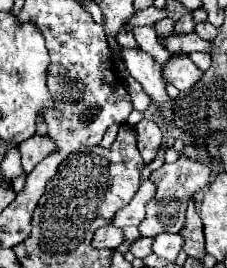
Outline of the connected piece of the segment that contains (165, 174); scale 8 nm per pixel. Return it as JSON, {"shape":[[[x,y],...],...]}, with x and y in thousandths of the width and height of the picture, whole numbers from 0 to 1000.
{"shape":[[[793,582],[767,612],[722,612],[714,627],[670,642],[670,679],[696,694],[687,739],[652,754],[643,769],[643,813],[608,843],[626,881],[687,881],[705,866],[793,866],[811,843],[811,791],[828,769],[828,739],[863,724],[872,701],[907,694],[925,657],[925,634],[872,604],[828,597],[819,582]]]}

